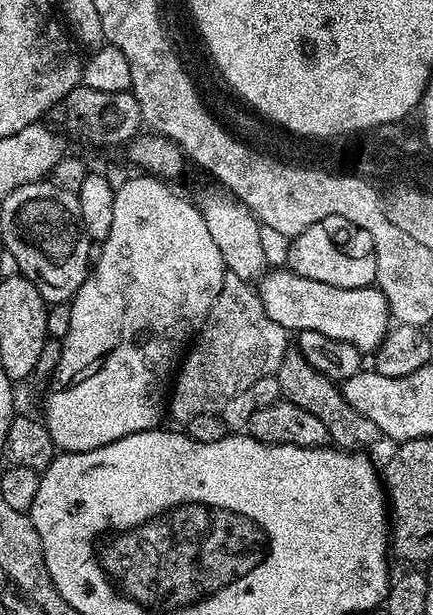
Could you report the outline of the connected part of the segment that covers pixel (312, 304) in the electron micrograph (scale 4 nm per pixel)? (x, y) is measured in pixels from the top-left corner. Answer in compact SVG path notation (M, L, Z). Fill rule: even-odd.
M286 268L270 270L258 279L257 293L265 312L269 312L269 317L277 320L281 328L288 332L321 332L321 336L353 344L360 352L375 352L382 346L393 319L387 297L374 285L337 288L333 284L321 284L321 280L297 276Z

